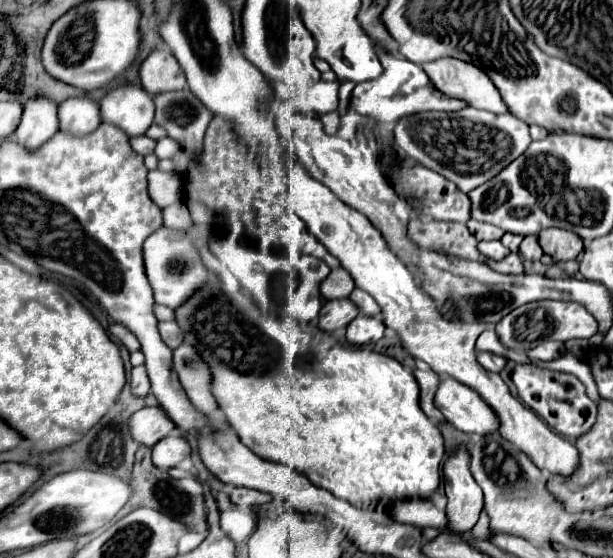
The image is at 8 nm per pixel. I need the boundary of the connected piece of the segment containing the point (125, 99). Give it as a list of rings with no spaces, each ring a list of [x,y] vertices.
[[[122,85],[100,101],[100,121],[116,125],[128,137],[142,137],[154,123],[154,103],[142,87]]]

